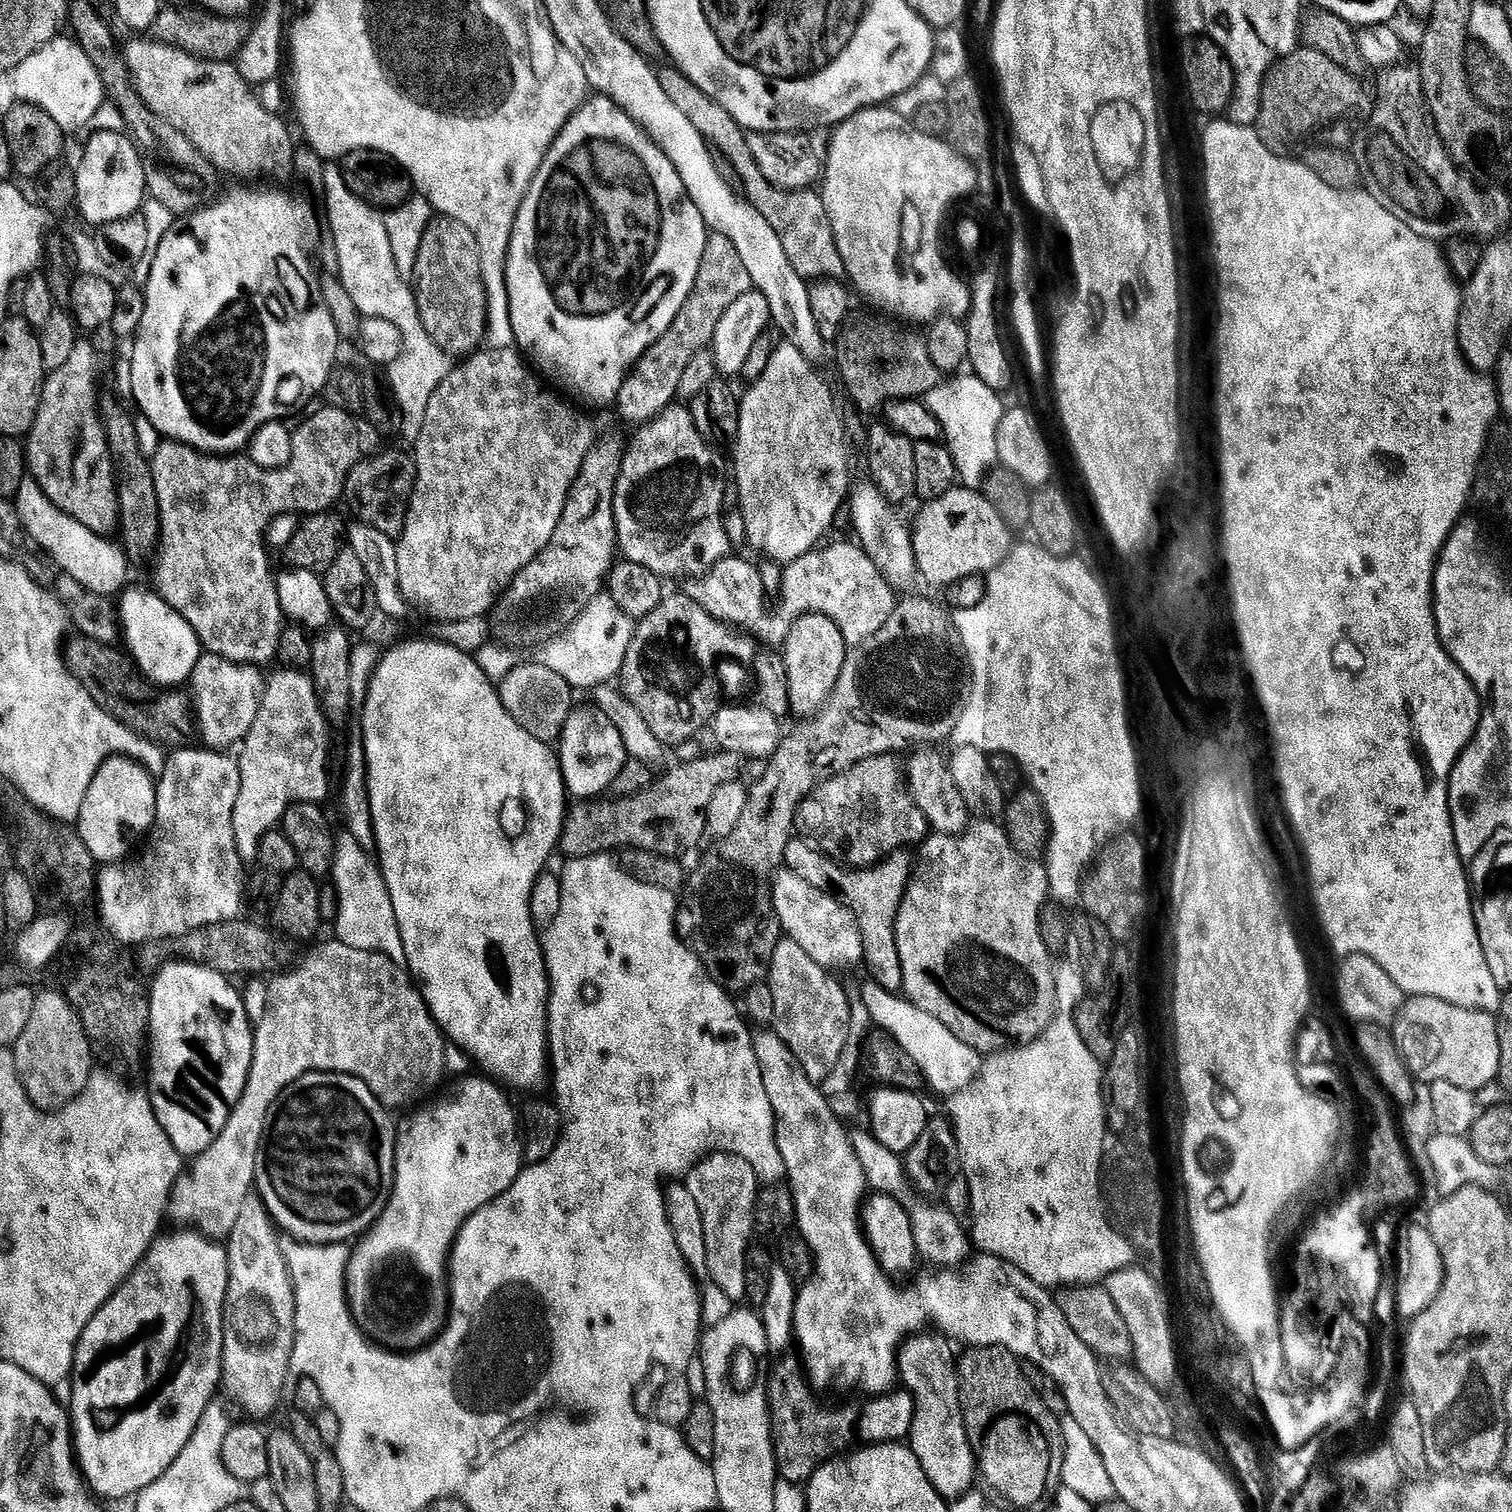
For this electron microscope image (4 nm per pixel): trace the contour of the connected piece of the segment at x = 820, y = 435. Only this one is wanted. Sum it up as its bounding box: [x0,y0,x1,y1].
[734,342,850,562]

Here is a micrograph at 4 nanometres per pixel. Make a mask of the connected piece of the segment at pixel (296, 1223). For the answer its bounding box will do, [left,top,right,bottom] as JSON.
[266,1072,397,1244]

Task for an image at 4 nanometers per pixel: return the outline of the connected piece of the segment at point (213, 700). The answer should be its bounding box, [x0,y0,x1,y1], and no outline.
[190,652,266,750]

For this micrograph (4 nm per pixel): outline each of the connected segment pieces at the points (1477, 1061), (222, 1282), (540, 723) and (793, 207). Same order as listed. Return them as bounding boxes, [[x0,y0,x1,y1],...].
[[1394,996,1500,1094],[70,1230,228,1501],[498,662,574,746],[655,67,845,282]]

